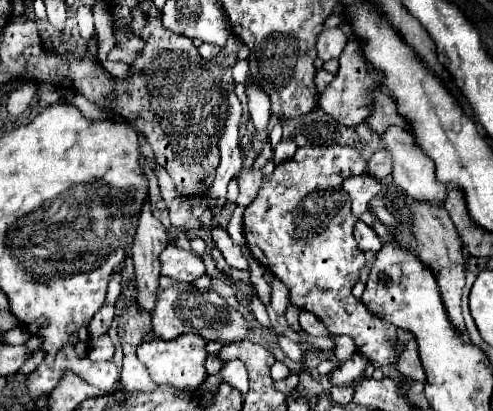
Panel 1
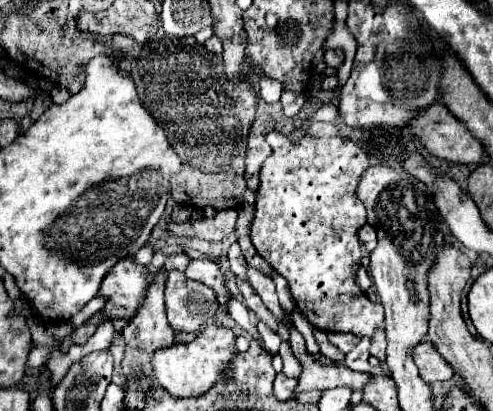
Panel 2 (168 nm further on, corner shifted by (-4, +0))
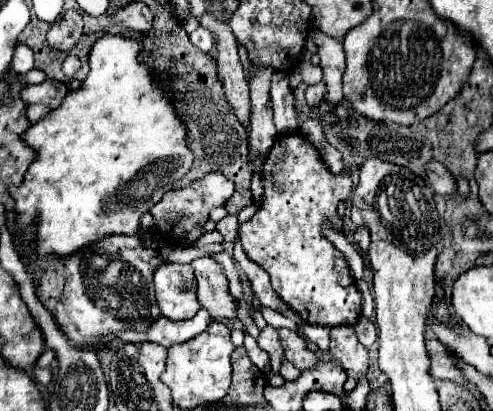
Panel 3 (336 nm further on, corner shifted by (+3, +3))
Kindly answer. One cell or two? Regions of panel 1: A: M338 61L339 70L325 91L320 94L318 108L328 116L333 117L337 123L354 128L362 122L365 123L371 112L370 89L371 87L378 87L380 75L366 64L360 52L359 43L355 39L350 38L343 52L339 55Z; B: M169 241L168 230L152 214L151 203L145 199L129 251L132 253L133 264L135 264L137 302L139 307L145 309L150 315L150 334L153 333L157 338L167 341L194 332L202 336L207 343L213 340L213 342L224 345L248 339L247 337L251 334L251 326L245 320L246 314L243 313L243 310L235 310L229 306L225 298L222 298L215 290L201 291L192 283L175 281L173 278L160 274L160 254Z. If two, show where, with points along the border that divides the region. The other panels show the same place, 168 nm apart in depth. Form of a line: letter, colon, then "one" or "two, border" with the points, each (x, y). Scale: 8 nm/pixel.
A: one
B: two, border (161, 275), (157, 280), (158, 285), (155, 293), (154, 307), (149, 314)

